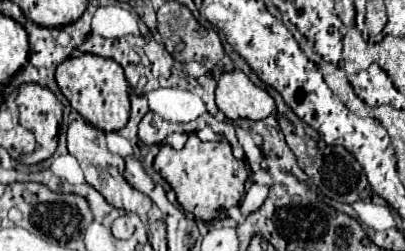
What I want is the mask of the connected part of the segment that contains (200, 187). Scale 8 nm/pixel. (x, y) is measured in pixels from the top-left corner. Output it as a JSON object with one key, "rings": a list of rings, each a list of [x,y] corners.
{"rings":[[[195,133],[187,135],[185,147],[179,151],[169,145],[161,145],[153,167],[173,187],[177,203],[187,213],[193,213],[203,221],[211,221],[217,217],[217,213],[237,205],[245,195],[245,181],[249,177],[245,163],[233,157],[229,141],[201,141]]]}

